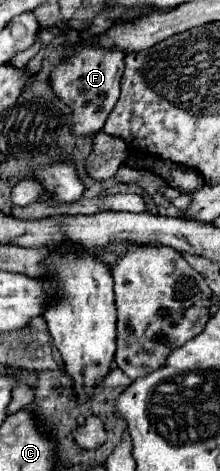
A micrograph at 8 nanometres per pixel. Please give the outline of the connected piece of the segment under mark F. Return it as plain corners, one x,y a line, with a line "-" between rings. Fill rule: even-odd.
78,48
72,60
58,64
50,74
50,88
72,108
70,132
74,136
94,136
104,128
108,114
114,110
120,96
120,78
124,72
124,52
100,52
100,48

